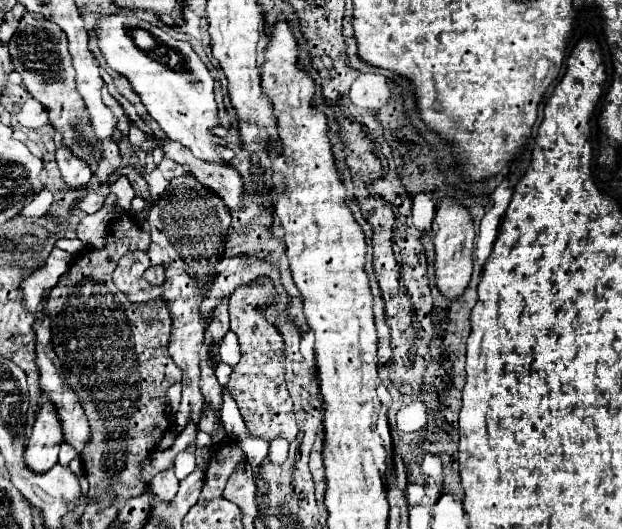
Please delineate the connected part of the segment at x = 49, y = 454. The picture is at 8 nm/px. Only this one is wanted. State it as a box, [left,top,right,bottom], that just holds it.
[26,401,64,473]

